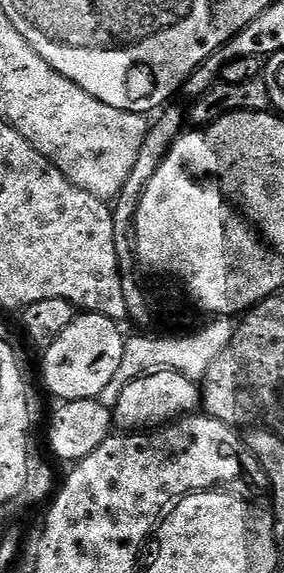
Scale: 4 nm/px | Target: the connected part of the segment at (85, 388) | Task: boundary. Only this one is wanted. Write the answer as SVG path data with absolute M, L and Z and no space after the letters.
M80 313L53 340L51 346L42 351L43 354L43 382L51 394L56 394L63 402L98 399L101 392L105 392L105 384L113 380L117 367L121 365L125 334L119 331L120 323L113 318L106 318L100 314Z

